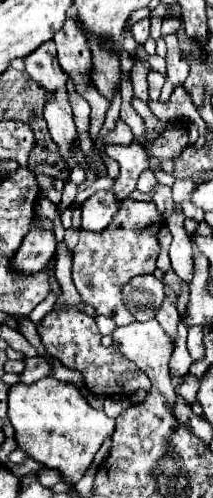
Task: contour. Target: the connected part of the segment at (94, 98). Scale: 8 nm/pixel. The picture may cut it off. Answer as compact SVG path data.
M72 17L66 19L64 27L54 35L56 47L58 47L58 63L62 71L68 75L68 79L74 83L76 91L90 103L90 139L92 145L100 139L100 129L106 119L106 111L110 107L110 101L100 95L96 85L88 81L88 71L92 67L92 55L88 49L86 37L78 31L76 21Z

